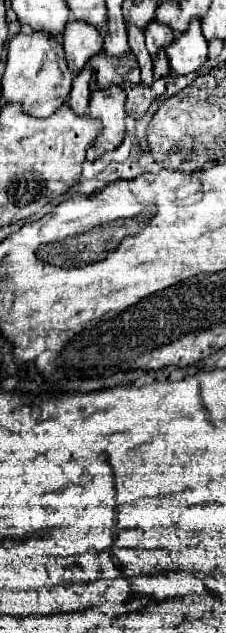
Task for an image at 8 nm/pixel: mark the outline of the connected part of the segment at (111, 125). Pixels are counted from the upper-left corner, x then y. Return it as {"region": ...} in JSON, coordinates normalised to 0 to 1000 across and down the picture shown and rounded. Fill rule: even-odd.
{"region":[[[487,137],[487,144],[416,144],[398,153],[389,185],[451,191],[451,213],[381,239],[389,254],[425,254],[478,239],[522,235],[558,213],[558,147],[540,137]]]}

